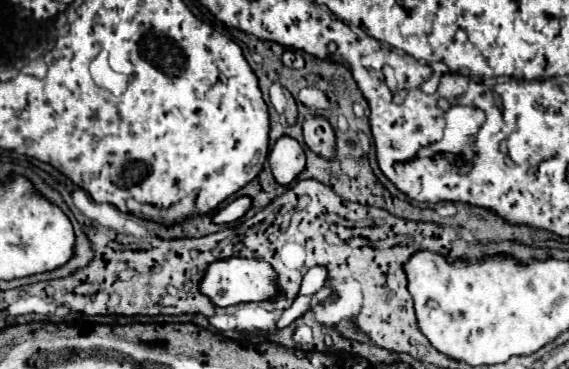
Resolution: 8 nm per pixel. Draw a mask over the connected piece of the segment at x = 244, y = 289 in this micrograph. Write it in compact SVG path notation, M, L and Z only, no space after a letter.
M232 257L230 261L212 263L204 273L200 289L218 307L230 307L230 305L248 303L248 301L262 301L262 299L270 299L276 295L276 273L264 261Z

